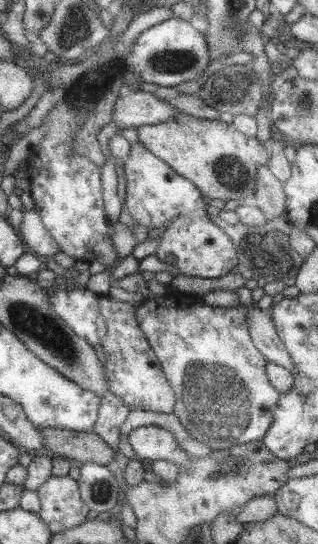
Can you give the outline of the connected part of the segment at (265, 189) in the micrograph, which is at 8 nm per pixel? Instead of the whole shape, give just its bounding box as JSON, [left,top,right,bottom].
[253,165,286,220]

